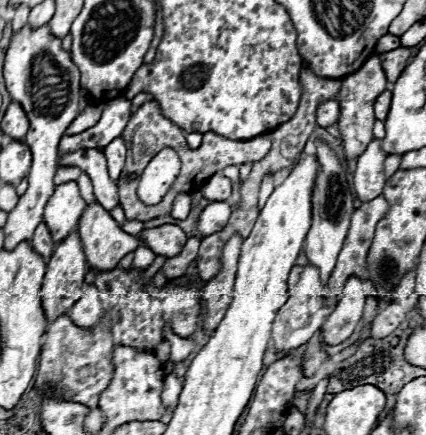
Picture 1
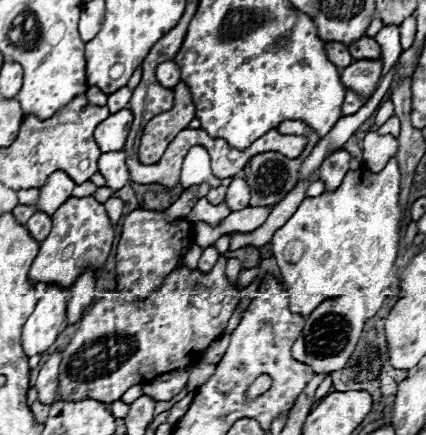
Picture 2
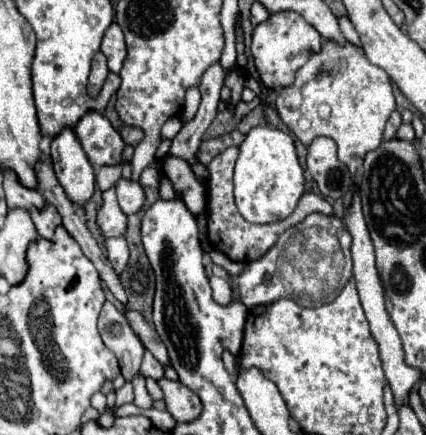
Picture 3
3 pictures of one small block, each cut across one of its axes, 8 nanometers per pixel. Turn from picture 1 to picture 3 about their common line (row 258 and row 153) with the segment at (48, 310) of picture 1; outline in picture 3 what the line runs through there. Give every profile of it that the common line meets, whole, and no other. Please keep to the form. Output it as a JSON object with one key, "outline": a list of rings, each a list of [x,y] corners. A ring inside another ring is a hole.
{"outline":[[[64,128],[60,134],[52,138],[50,158],[54,166],[54,174],[64,188],[66,196],[76,204],[86,204],[94,194],[96,176],[92,164],[82,150],[72,128]]]}

